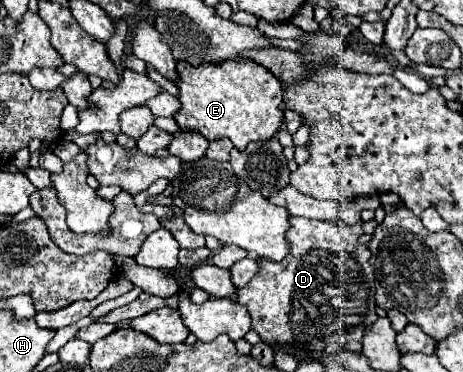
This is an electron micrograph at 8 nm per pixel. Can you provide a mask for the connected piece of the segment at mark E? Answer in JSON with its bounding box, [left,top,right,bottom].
[173,58,283,150]

